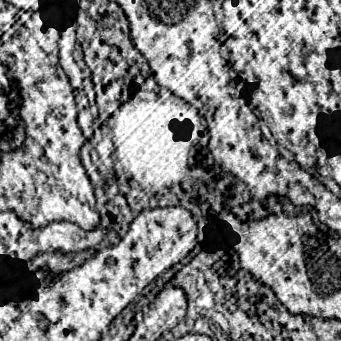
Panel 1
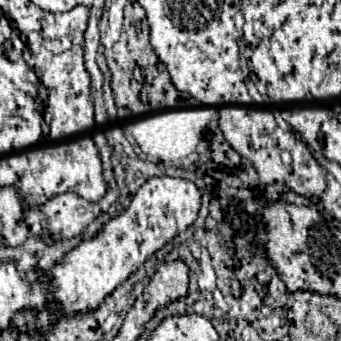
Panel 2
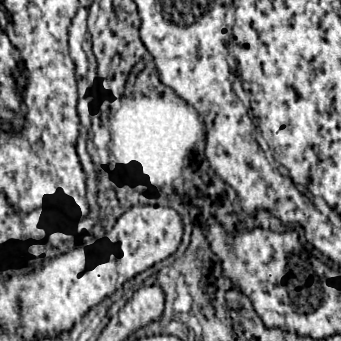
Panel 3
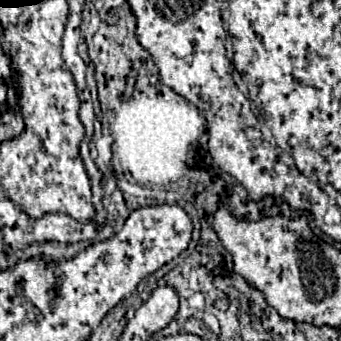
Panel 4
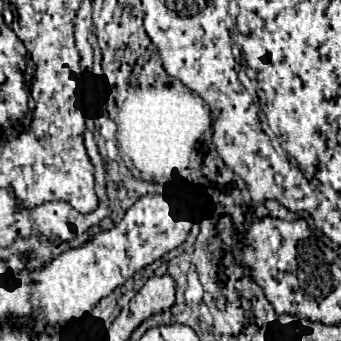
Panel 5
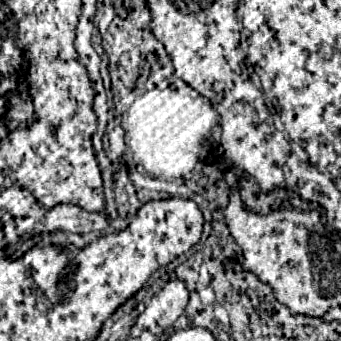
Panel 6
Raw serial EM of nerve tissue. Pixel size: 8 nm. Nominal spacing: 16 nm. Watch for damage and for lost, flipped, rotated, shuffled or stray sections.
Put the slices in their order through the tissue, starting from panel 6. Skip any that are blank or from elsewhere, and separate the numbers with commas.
6, 4, 1, 3, 5, 2

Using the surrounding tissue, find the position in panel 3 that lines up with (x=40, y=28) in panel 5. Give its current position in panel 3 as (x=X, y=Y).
(x=35, y=35)

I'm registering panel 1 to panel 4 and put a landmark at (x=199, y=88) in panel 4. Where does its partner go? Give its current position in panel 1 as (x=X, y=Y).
(x=196, y=88)

